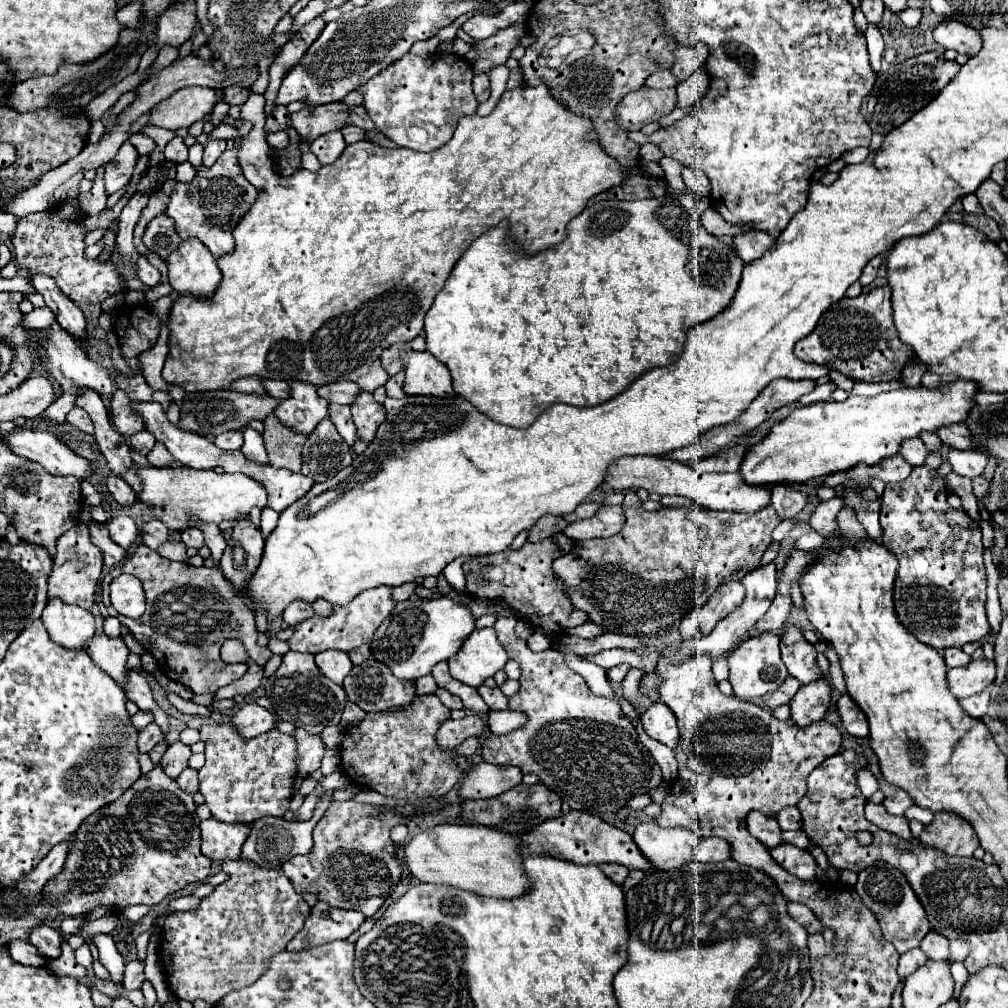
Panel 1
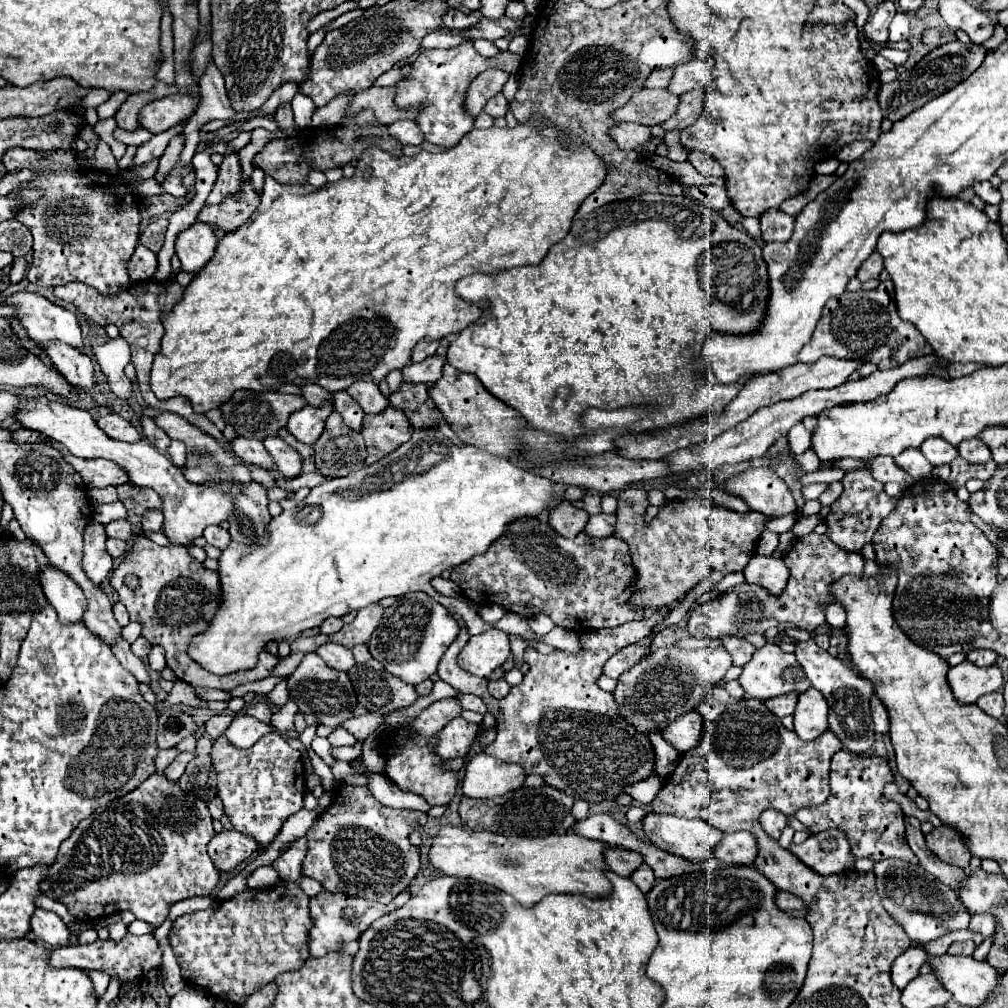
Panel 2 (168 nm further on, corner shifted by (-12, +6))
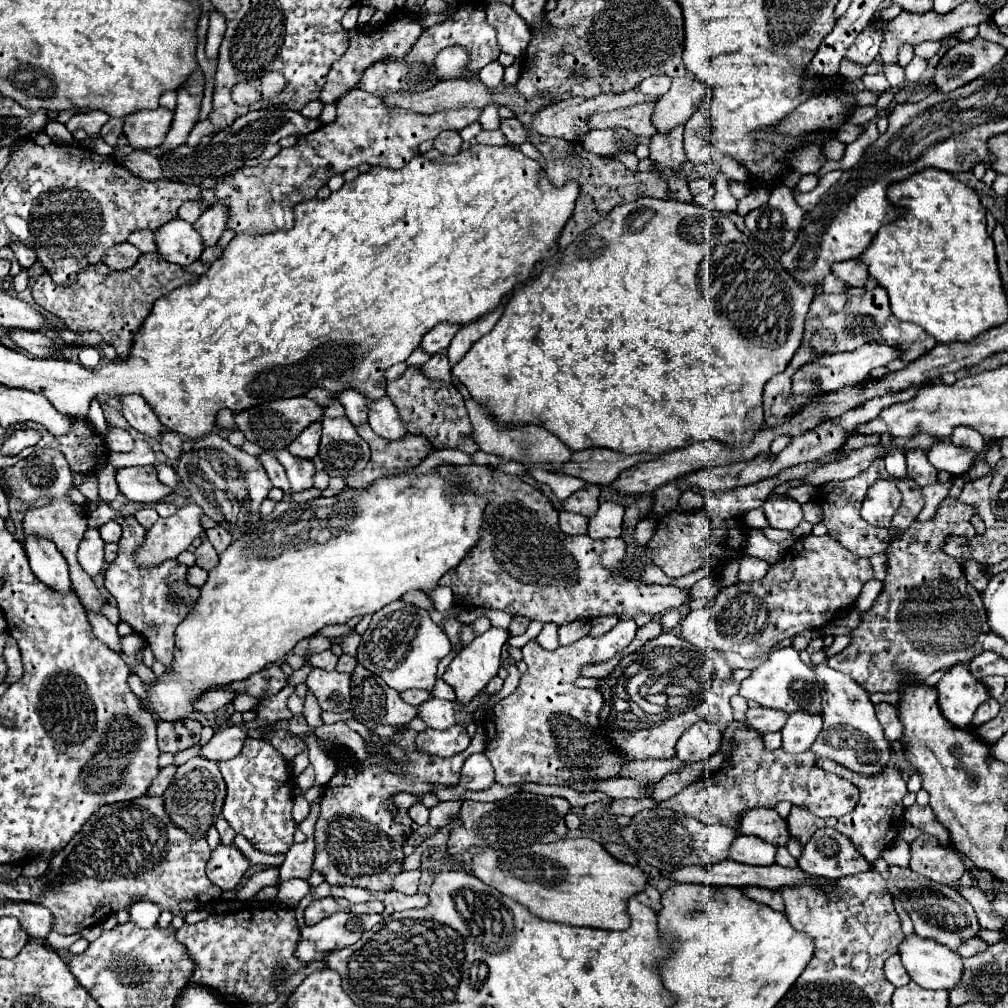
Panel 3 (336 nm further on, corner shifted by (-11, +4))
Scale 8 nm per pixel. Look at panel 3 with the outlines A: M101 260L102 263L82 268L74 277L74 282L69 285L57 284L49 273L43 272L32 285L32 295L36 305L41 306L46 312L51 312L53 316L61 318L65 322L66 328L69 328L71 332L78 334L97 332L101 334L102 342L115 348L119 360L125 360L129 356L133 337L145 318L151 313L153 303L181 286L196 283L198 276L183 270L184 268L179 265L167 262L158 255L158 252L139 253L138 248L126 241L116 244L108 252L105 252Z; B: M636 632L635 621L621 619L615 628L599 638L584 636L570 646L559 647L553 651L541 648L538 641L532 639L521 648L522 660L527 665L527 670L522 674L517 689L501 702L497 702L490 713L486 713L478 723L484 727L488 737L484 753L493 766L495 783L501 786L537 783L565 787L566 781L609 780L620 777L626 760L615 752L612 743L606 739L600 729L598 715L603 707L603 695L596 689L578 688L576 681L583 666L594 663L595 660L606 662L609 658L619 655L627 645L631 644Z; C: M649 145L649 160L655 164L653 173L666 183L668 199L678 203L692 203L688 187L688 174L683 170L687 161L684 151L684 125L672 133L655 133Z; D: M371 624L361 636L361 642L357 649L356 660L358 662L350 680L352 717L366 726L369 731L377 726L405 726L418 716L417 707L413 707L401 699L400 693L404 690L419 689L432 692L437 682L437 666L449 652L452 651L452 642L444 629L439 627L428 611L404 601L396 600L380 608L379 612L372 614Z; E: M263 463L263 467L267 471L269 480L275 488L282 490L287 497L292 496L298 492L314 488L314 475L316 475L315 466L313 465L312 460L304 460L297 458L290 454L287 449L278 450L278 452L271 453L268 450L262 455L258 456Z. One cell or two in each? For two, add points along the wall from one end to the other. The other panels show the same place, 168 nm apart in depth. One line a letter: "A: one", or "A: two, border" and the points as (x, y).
A: two, border (140, 253), (136, 261), (127, 269), (116, 270), (102, 263)
B: one
C: one
D: two, border (358, 663), (378, 675), (391, 688), (400, 692)
E: two, border (274, 453), (276, 459), (285, 470), (293, 493)

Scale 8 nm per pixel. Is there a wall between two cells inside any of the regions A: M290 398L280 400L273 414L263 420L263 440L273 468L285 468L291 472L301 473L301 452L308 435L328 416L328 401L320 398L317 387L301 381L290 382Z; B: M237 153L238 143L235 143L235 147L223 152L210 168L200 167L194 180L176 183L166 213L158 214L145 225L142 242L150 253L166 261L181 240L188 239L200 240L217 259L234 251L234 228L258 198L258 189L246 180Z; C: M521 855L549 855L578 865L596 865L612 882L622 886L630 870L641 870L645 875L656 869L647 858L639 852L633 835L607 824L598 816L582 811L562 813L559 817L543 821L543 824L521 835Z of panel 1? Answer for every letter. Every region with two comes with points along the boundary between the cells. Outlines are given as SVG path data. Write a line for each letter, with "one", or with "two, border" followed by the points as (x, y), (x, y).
A: two, border (273, 413), (282, 424), (307, 436)
B: two, border (166, 213), (173, 222), (174, 229), (181, 239)
C: two, border (598, 865), (605, 862), (615, 862), (623, 865), (628, 871)

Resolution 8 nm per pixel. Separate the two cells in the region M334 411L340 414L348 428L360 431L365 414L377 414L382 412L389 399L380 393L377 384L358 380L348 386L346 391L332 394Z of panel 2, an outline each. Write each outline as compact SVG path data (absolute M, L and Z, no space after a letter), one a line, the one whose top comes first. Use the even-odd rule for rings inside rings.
M358 380L346 388L346 392L360 405L365 414L377 414L382 412L389 399L380 393L377 384L373 382Z
M339 391L332 394L334 411L340 414L348 428L360 431L364 421L364 410L346 391Z

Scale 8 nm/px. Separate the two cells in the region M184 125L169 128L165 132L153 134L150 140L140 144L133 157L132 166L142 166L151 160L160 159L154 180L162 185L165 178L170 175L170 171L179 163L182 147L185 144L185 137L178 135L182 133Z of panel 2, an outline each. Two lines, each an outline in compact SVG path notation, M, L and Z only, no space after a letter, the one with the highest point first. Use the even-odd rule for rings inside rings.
M181 125L169 128L168 130L165 130L165 132L160 132L159 134L153 134L150 140L138 146L131 165L142 166L142 164L146 164L146 162L150 162L155 158L161 158L162 153L164 153L164 150L166 149L166 146L168 146L170 140L180 132L182 133L183 129L184 125Z
M176 135L170 140L168 146L166 146L164 153L162 153L161 158L159 158L160 165L158 165L153 177L159 185L162 185L165 178L170 175L170 171L179 163L179 157L184 144L185 137L182 135Z

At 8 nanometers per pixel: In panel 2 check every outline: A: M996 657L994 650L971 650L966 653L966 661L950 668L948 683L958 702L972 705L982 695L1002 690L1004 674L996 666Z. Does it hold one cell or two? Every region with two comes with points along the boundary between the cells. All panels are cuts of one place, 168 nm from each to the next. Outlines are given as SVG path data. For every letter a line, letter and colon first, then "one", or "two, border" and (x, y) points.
A: two, border (966, 661), (971, 661), (975, 665), (980, 666), (995, 665)

